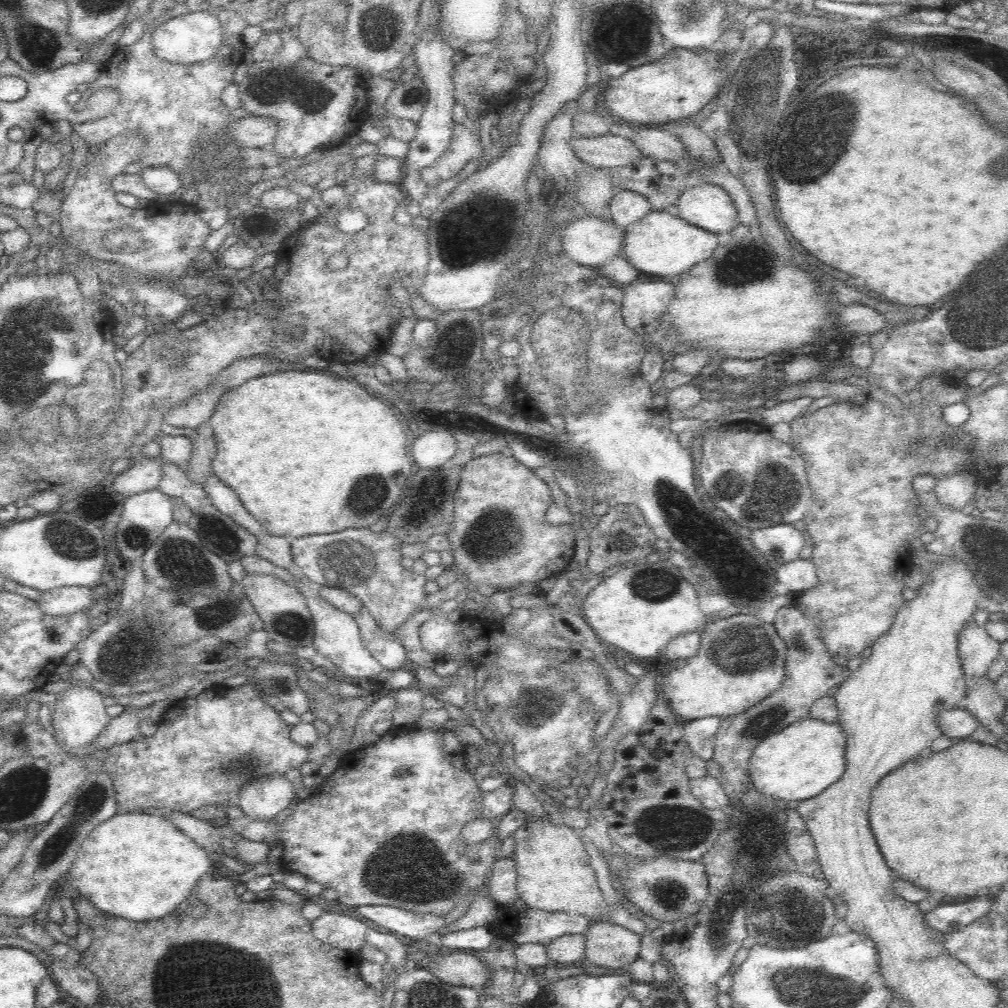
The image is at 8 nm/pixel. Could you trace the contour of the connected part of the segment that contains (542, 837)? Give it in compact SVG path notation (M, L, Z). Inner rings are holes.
M545 810L538 818L527 816L526 822L517 828L513 836L517 896L528 906L540 910L580 913L594 920L607 917L610 903L602 897L598 888L581 831L556 822Z

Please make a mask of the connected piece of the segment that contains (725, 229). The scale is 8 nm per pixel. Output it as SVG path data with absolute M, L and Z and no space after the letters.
M703 182L682 192L676 214L691 225L719 235L734 232L738 225L736 206L721 186Z

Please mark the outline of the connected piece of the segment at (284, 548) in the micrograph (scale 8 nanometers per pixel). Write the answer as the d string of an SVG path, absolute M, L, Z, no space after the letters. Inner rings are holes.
M265 529L260 530L256 536L256 554L275 566L288 569L293 562L289 537L270 535Z

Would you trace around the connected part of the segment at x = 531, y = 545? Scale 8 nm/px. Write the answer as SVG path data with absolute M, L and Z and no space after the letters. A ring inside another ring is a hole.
M508 451L470 459L459 472L457 493L454 497L453 526L446 534L449 551L454 556L453 567L469 588L493 587L510 596L534 594L538 585L548 577L560 576L575 554L573 523L553 526L546 521L546 510L555 504L548 484Z

